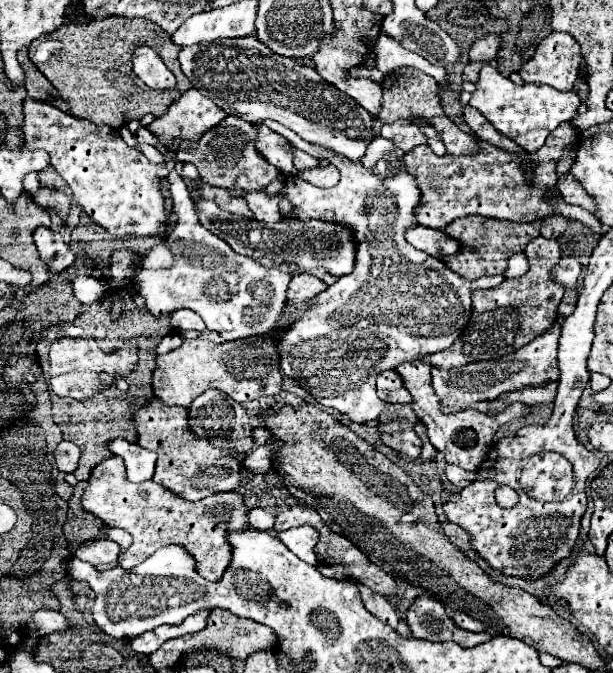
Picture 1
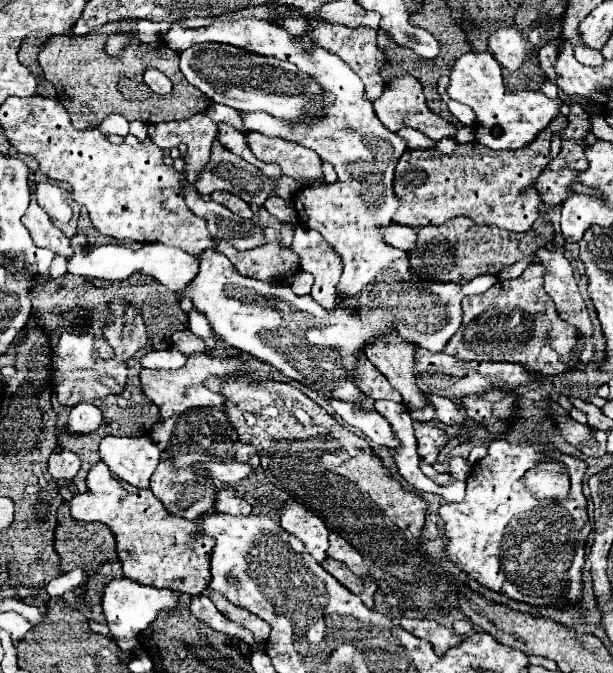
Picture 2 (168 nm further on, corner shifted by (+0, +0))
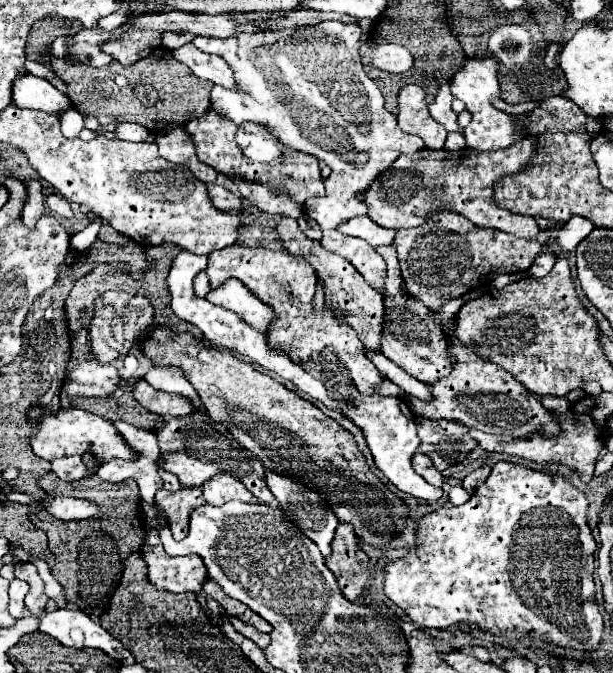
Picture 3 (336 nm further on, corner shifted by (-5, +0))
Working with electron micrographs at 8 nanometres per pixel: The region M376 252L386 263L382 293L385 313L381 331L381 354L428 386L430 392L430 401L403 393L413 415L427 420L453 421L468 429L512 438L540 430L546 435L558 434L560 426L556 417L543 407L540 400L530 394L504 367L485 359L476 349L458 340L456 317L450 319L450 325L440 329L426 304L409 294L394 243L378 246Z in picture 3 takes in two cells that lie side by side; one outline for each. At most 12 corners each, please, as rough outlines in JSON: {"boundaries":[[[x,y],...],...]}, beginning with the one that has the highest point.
{"boundaries":[[[394,243],[386,263],[381,354],[422,384],[450,373],[442,329],[409,294]],[[442,329],[450,373],[415,417],[512,438],[558,434],[556,417],[504,367]]]}

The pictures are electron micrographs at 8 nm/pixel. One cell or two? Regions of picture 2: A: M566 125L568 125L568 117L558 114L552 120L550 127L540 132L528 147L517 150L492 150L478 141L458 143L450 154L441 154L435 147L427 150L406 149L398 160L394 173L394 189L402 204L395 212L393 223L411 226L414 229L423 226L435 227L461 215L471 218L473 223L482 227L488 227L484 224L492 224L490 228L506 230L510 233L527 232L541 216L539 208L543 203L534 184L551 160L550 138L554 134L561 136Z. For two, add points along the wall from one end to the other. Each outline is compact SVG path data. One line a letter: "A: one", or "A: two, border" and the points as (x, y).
A: one

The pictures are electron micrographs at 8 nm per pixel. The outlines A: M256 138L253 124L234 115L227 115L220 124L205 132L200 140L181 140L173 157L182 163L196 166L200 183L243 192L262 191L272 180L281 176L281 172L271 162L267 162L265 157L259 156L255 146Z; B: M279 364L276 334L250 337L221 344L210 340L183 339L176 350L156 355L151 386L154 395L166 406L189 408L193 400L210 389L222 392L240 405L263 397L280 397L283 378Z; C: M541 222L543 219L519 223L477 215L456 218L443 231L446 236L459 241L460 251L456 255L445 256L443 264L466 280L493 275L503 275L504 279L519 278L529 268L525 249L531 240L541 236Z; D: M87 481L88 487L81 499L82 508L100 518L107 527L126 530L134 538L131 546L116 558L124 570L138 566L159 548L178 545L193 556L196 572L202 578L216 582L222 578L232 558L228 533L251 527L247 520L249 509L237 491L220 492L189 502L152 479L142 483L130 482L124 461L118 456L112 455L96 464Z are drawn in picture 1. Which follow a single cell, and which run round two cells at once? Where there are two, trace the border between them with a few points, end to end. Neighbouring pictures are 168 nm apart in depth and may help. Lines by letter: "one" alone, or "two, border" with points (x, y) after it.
A: one
B: one
C: two, border (524, 252), (517, 251), (507, 261), (503, 274)
D: one

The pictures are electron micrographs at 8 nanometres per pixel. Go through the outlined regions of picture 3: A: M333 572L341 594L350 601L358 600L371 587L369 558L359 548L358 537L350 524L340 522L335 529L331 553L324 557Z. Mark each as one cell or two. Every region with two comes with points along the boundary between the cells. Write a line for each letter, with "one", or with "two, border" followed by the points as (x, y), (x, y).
A: one

